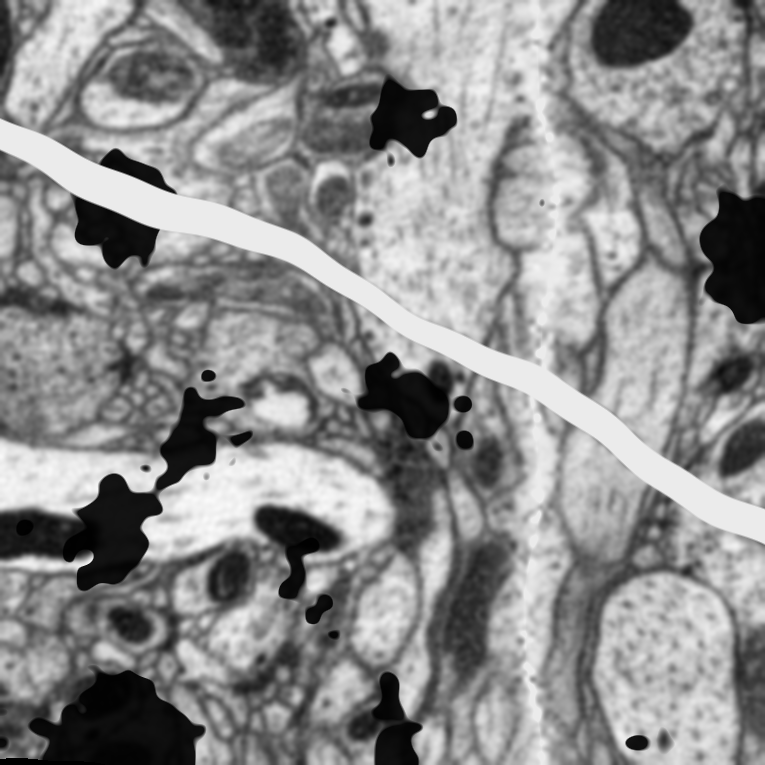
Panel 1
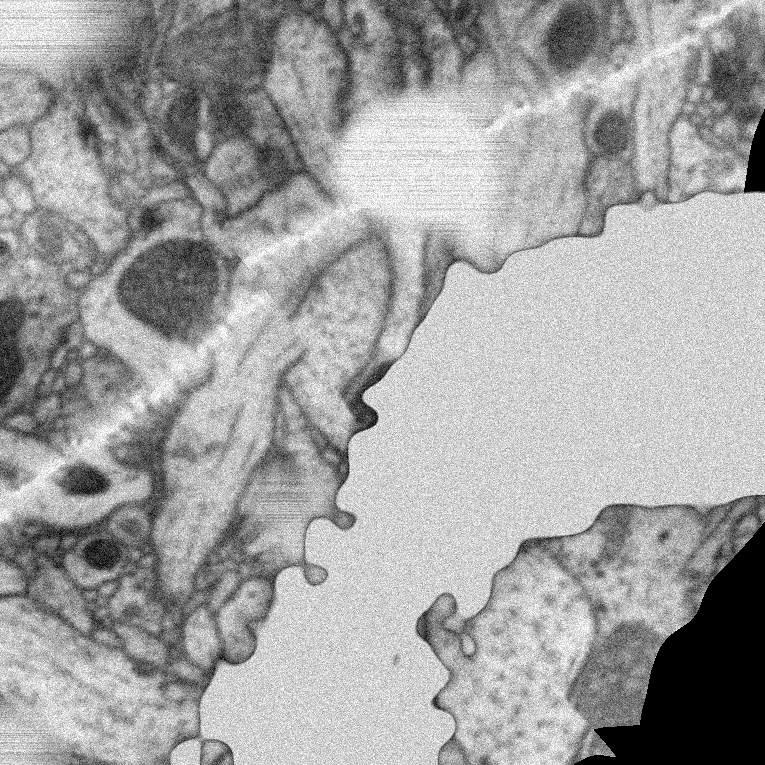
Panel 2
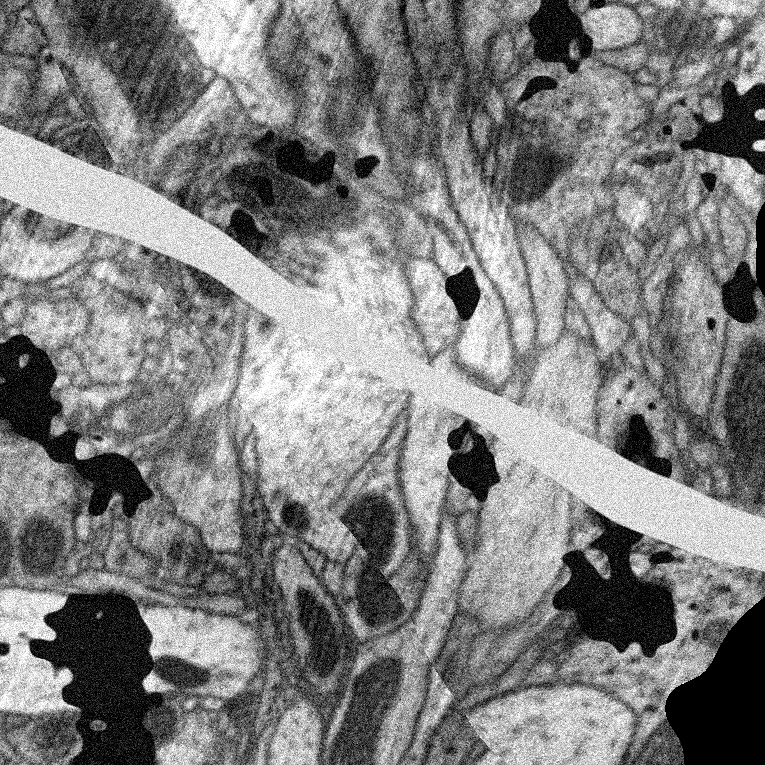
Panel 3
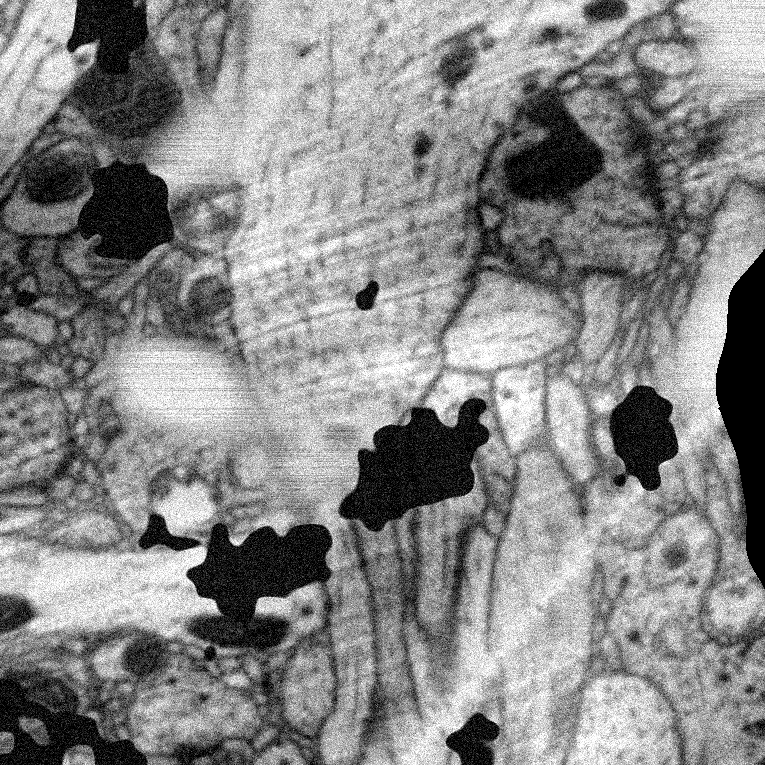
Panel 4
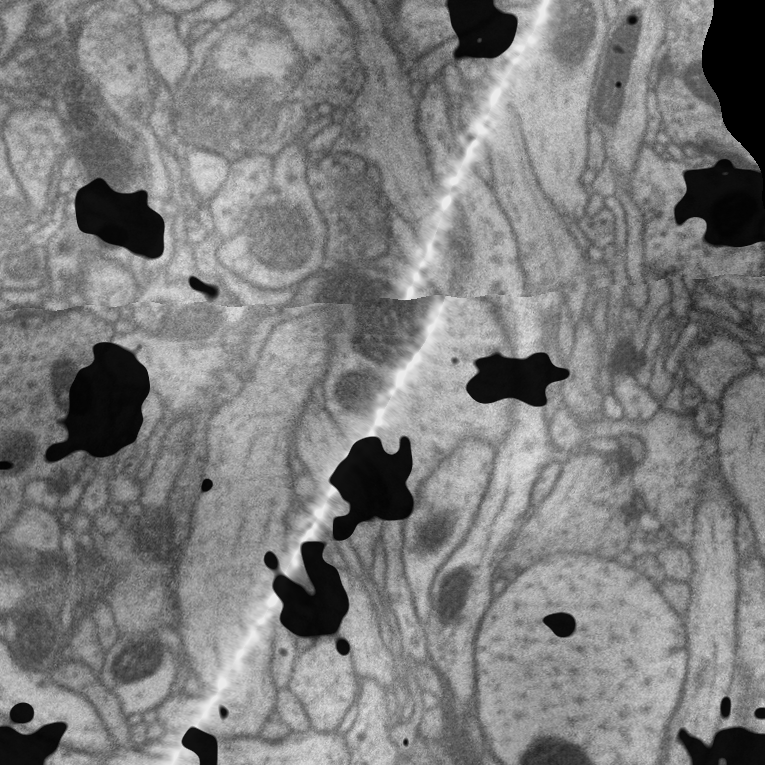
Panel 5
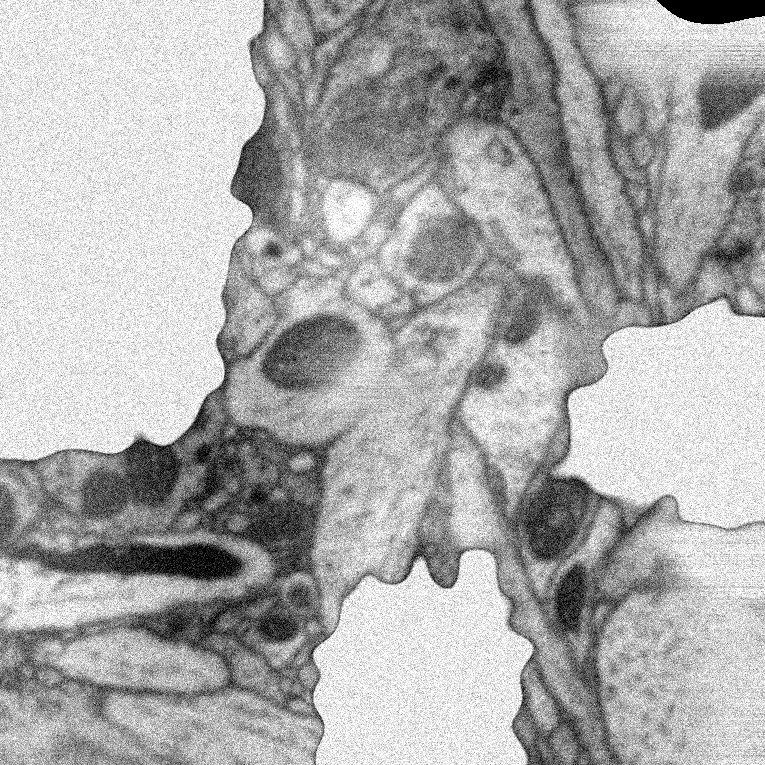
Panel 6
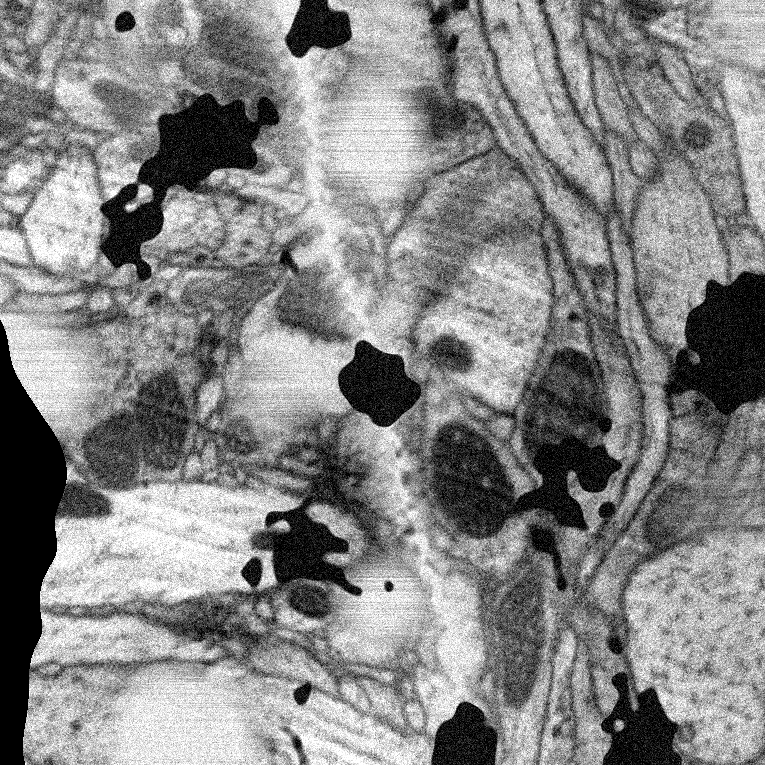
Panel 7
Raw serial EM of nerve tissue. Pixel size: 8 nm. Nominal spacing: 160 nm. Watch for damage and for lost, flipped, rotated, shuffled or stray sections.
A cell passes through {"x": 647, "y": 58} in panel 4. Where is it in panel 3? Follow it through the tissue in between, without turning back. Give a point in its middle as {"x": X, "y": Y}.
{"x": 608, "y": 26}

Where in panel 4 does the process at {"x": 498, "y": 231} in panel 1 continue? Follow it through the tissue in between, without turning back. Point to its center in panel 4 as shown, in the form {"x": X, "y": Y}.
{"x": 507, "y": 321}

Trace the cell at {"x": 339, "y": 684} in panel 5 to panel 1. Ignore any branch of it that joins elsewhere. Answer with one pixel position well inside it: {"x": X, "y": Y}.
{"x": 386, "y": 612}

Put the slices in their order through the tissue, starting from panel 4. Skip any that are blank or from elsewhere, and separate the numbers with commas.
4, 1, 3, 7, 2, 6, 5

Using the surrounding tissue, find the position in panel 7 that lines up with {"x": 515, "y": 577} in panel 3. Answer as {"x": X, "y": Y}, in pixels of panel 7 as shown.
{"x": 718, "y": 420}

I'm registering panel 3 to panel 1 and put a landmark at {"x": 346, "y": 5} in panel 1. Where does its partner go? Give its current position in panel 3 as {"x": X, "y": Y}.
{"x": 245, "y": 50}

